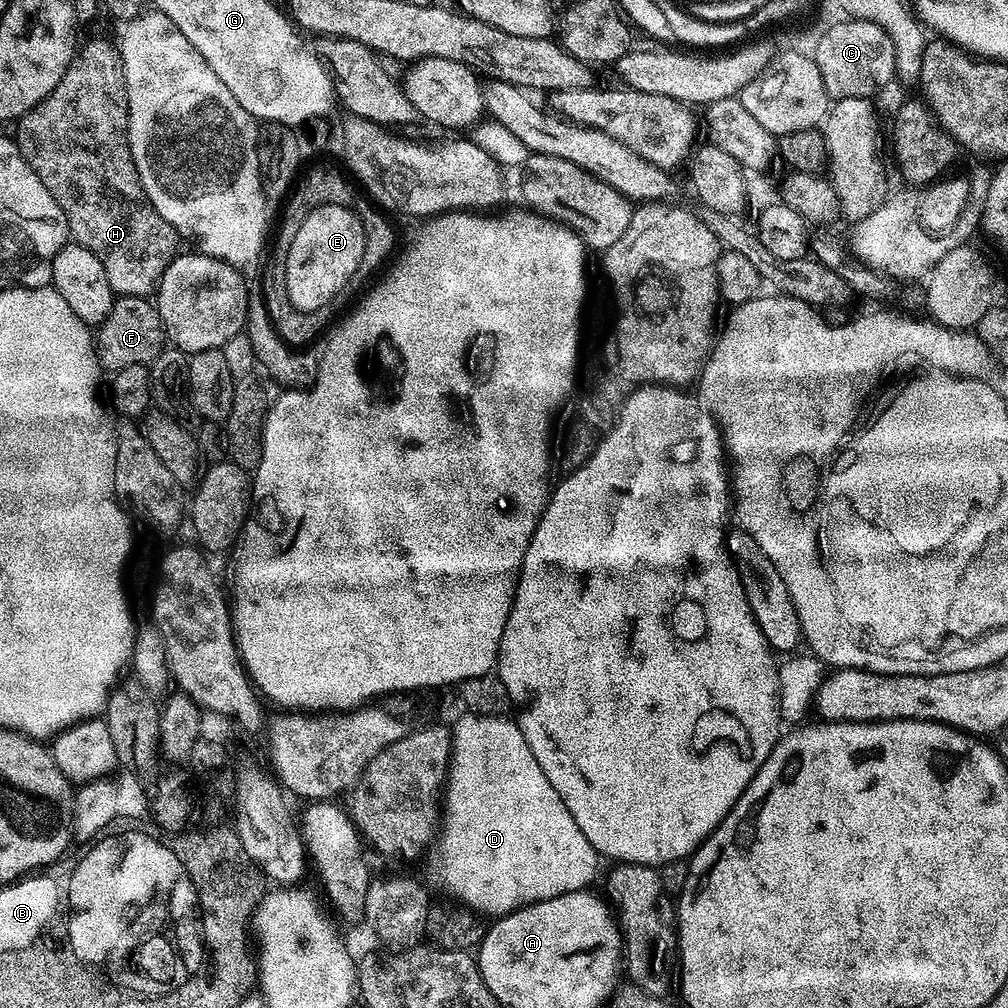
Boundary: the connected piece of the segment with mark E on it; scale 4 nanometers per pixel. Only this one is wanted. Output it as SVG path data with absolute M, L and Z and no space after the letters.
M327 204L314 210L298 226L286 258L286 294L299 312L320 312L341 291L347 289L364 253L364 224L351 207Z

